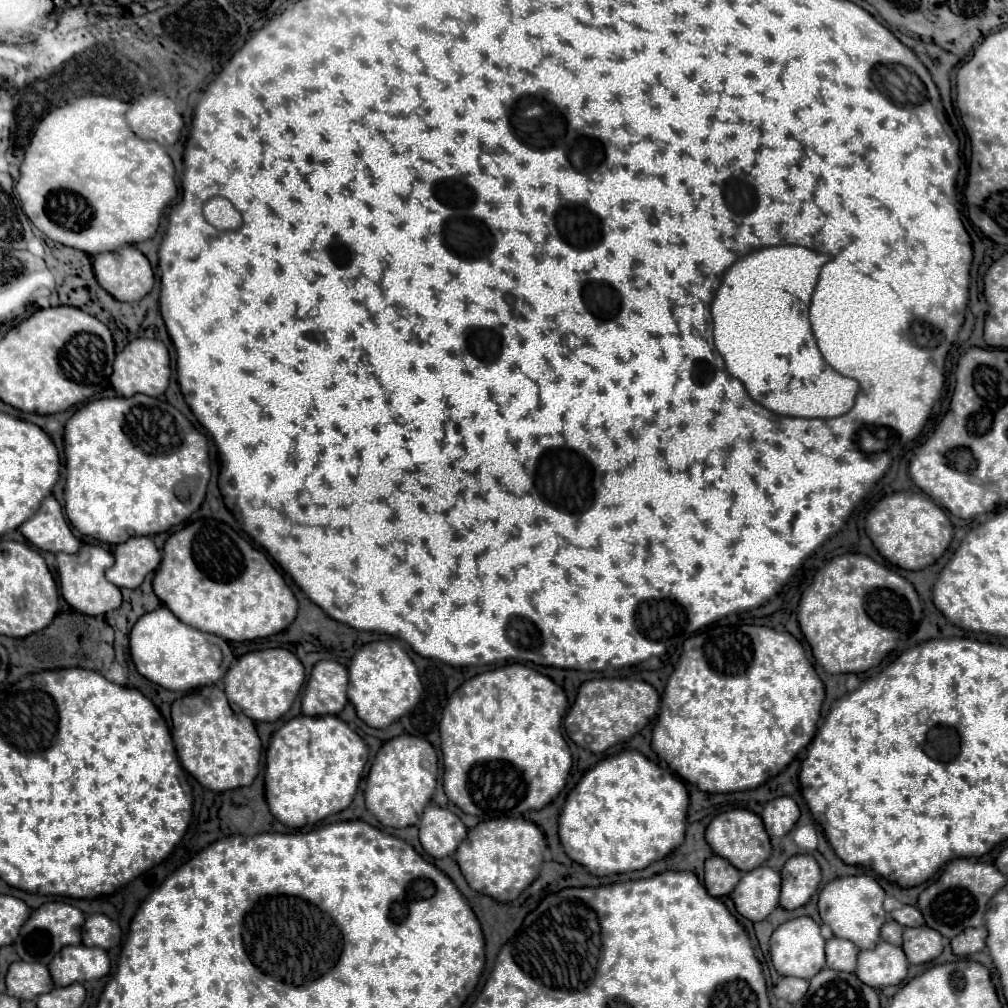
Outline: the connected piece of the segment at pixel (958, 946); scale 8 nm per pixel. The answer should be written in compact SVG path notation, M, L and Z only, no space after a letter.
M984 926L964 930L962 934L958 934L958 936L952 938L952 942L950 942L952 952L956 956L966 956L966 954L980 952L986 946L986 936L988 936L988 930Z

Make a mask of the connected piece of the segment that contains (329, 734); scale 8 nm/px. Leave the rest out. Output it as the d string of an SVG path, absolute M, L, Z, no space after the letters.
M296 716L288 720L280 730L272 734L272 742L266 752L266 802L270 812L291 828L301 829L313 826L330 814L342 812L354 798L358 790L358 782L362 778L362 770L368 760L368 746L364 740L348 728L344 720L338 716Z

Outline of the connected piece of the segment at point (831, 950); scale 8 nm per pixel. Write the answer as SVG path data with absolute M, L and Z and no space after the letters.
M830 938L826 942L826 966L832 970L854 972L856 970L856 956L858 956L858 950L850 940Z

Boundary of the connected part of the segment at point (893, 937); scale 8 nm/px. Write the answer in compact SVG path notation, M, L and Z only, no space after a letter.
M894 920L886 922L886 924L882 926L882 930L880 930L882 940L884 940L884 942L890 942L890 944L894 944L894 946L902 946L902 932L904 932L904 928L902 928L898 922L894 922Z

